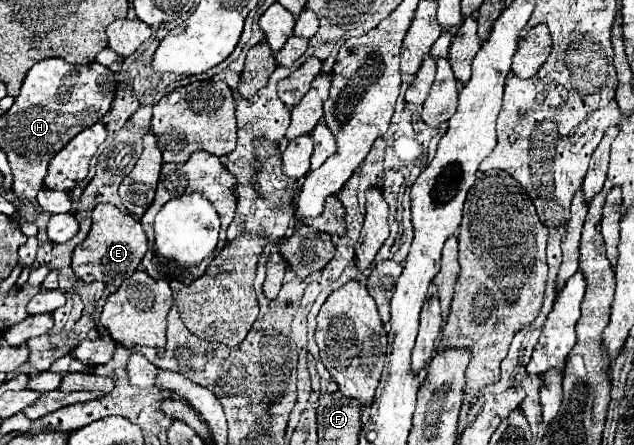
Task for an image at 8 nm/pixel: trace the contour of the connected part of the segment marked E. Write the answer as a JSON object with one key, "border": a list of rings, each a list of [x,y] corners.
{"border":[[[100,205],[92,213],[92,229],[84,243],[76,245],[74,257],[72,257],[72,269],[74,273],[86,281],[102,281],[114,287],[120,287],[124,279],[128,279],[140,265],[144,253],[146,253],[146,233],[142,231],[142,225],[128,213],[122,213],[114,205]]]}

